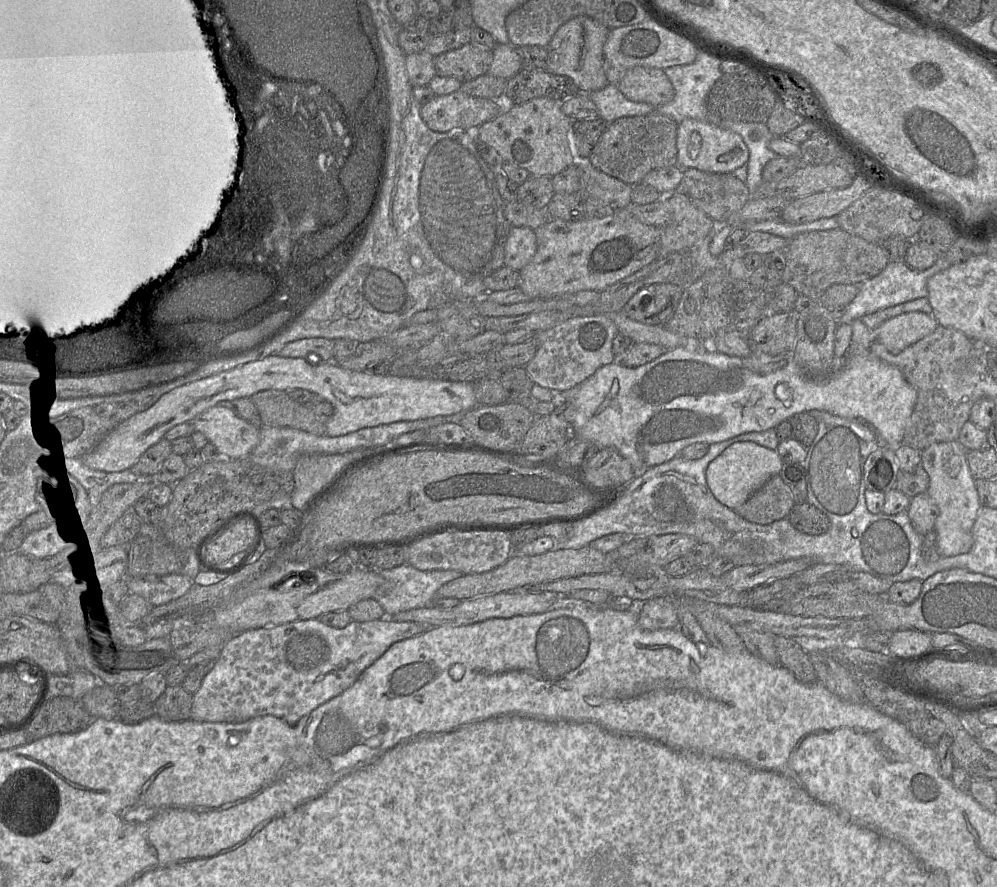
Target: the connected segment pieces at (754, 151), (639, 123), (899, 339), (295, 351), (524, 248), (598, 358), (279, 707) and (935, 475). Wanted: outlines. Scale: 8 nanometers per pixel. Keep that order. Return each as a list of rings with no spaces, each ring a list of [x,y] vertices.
[[[755,122],[734,123],[731,125],[731,131],[740,135],[749,150],[745,185],[751,198],[764,182],[762,173],[765,165],[773,158],[779,157],[769,147],[774,135],[766,124]]]
[[[656,110],[646,115],[622,117],[608,123],[587,161],[601,172],[634,186],[650,171],[677,165],[677,125]]]
[[[908,312],[892,317],[872,330],[874,339],[898,354],[908,346],[931,334],[938,327],[932,314]]]
[[[305,338],[287,343],[278,355],[288,358],[307,358],[311,364],[333,361],[335,340]]]
[[[511,226],[505,242],[504,266],[520,271],[530,262],[535,252],[535,230]]]
[[[605,314],[570,318],[553,328],[536,332],[538,348],[524,368],[534,384],[553,390],[569,390],[600,367],[616,361],[612,344],[618,333],[614,322]]]
[[[312,618],[289,622],[274,627],[245,630],[232,636],[220,649],[219,657],[213,668],[205,675],[199,689],[193,694],[190,718],[199,722],[238,723],[259,716],[272,715],[290,724],[295,724],[301,718],[308,715],[320,705],[340,695],[349,687],[351,687],[358,680],[364,670],[373,664],[378,658],[380,658],[394,643],[414,637],[426,629],[427,628],[424,625],[417,622],[393,621],[389,618],[382,618],[367,622],[358,622],[352,620],[344,628],[334,628],[324,624],[318,618]]]
[[[958,441],[937,442],[921,451],[920,465],[929,476],[926,493],[936,503],[939,513],[933,531],[936,549],[943,556],[955,556],[971,549],[974,543],[972,528],[981,504],[966,459],[966,449]]]

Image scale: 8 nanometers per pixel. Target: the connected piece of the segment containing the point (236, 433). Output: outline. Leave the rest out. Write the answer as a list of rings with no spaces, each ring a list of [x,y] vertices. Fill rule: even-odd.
[[[220,405],[202,412],[190,424],[196,432],[202,433],[207,441],[217,449],[220,456],[225,459],[239,460],[248,458],[259,441],[258,427],[240,418],[232,410]]]

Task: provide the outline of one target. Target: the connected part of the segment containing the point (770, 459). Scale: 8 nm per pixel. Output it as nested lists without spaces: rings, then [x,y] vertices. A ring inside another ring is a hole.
[[[737,442],[712,460],[706,469],[706,482],[714,497],[730,509],[737,509],[759,490],[784,464],[777,451],[754,442]]]

